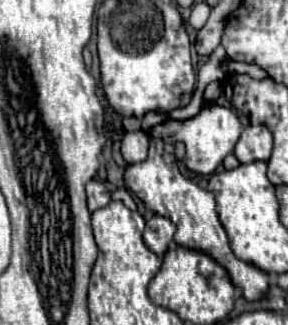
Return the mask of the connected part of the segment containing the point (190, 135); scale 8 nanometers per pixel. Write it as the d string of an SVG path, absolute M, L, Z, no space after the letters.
M210 105L204 107L196 117L184 119L184 121L176 121L176 119L166 119L160 125L154 125L150 129L152 137L160 137L168 143L176 143L182 141L186 145L186 167L194 173L202 173L202 175L210 175L216 171L216 167L224 161L226 155L232 153L238 137L242 133L242 125L238 121L238 113L232 106Z

